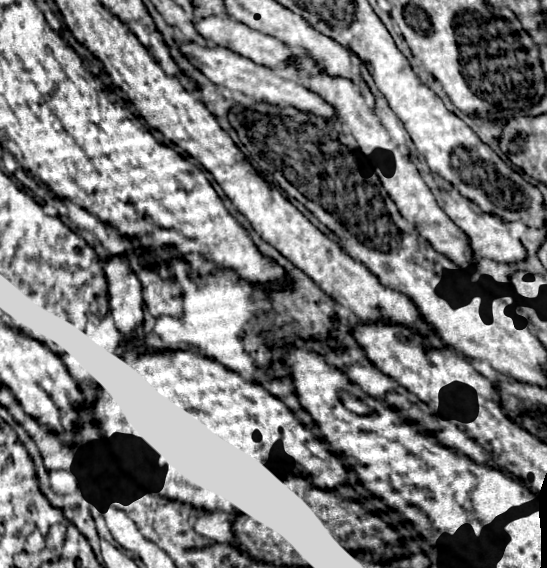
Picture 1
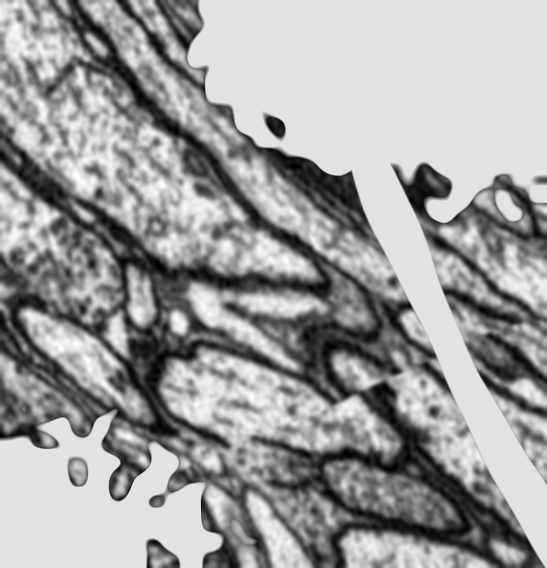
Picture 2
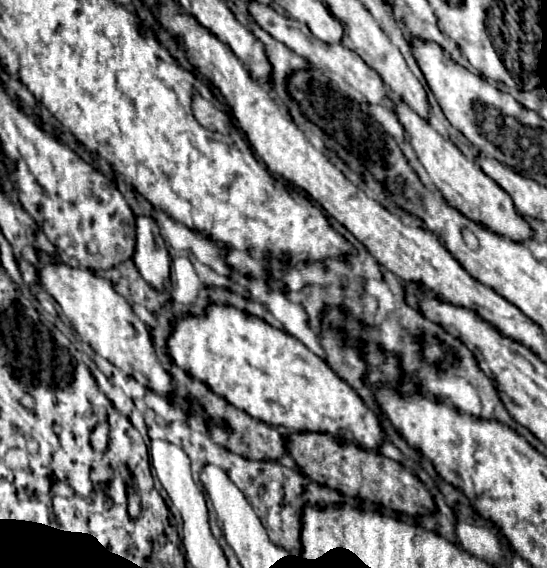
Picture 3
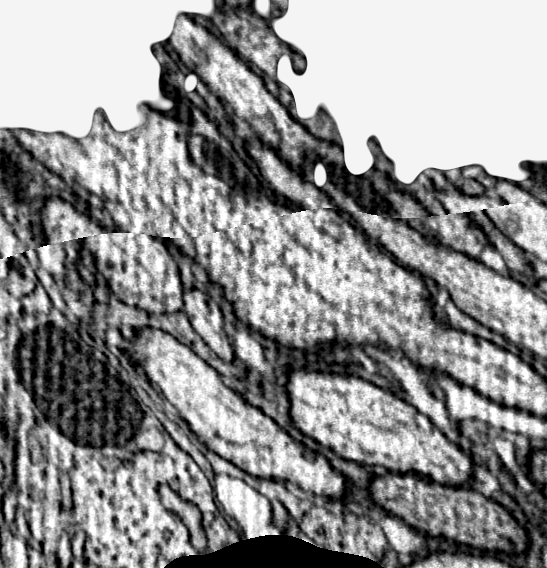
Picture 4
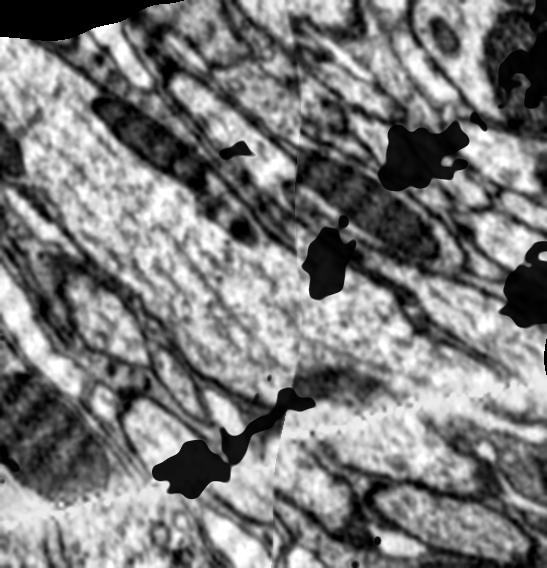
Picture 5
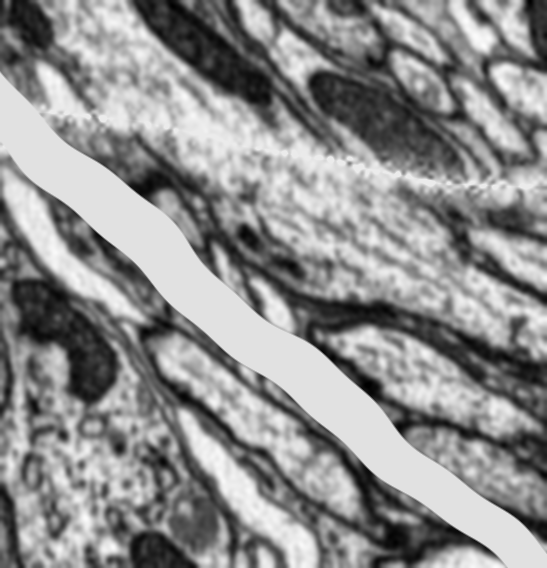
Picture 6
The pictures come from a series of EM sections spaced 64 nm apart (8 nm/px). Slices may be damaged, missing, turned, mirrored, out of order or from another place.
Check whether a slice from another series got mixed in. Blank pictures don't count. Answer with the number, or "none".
none

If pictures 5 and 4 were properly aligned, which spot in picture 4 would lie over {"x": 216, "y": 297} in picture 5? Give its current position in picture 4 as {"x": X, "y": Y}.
{"x": 255, "y": 250}

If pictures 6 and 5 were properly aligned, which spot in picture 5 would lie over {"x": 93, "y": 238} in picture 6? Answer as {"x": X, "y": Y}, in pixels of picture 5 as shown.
{"x": 82, "y": 325}

